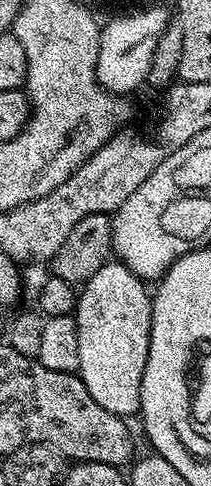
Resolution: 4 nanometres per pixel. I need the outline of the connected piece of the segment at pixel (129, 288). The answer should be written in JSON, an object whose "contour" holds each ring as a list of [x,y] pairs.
{"contour":[[[111,259],[104,267],[100,267],[100,271],[96,271],[96,275],[92,275],[92,279],[88,279],[78,293],[76,320],[80,339],[80,367],[77,374],[88,387],[92,399],[96,399],[104,411],[112,411],[123,419],[130,419],[133,413],[135,416],[142,407],[140,391],[144,367],[148,363],[151,308],[152,293],[147,282],[117,259]]]}

